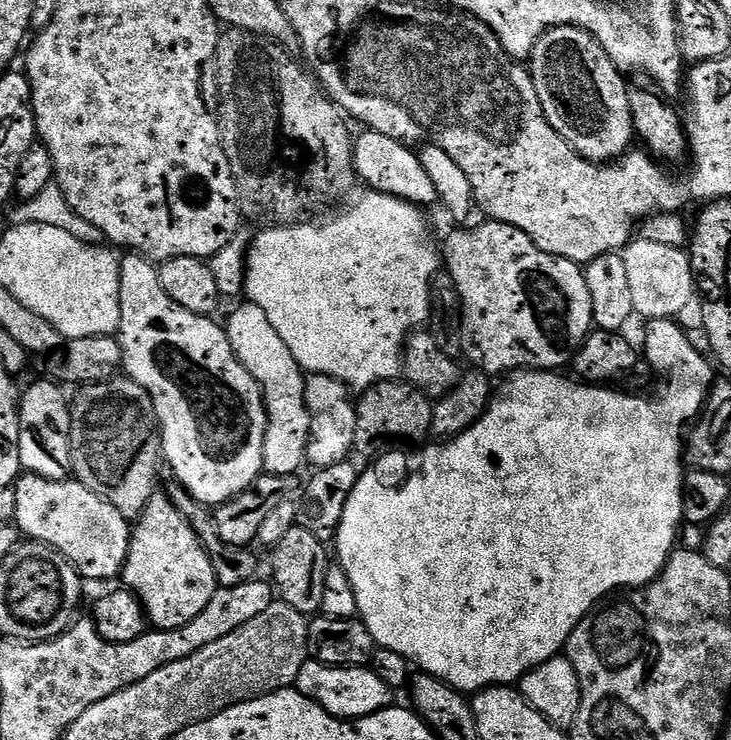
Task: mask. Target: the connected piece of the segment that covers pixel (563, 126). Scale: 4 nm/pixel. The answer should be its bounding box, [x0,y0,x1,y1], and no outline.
[530,24,634,162]

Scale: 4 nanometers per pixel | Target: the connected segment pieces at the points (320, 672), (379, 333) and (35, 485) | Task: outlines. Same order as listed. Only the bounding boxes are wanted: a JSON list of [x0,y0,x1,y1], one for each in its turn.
[[294,658,394,720],[244,190,442,390],[14,472,132,580]]

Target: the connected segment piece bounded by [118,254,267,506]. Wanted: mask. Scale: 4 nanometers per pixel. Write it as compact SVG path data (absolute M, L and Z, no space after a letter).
M139 254L125 256L128 257L120 260L120 330L118 333L124 359L123 371L126 373L127 379L142 386L142 390L146 390L146 394L150 394L150 398L154 402L156 421L160 424L162 456L167 467L168 464L172 467L171 475L182 486L186 486L186 490L190 494L194 494L194 498L198 498L198 502L219 506L228 500L233 500L247 488L251 488L252 483L264 472L263 447L267 432L267 406L264 404L264 391L260 388L259 382L247 372L246 367L235 356L225 329L220 324L216 325L217 321L213 317L190 314L190 310L179 308L170 298L170 294L166 294L166 290L162 290L160 273L153 261Z

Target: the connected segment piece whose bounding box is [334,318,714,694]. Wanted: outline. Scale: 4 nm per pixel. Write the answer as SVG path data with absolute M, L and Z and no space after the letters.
M675 319L654 320L647 327L648 337L644 340L648 347L646 360L652 363L654 371L660 372L660 385L656 388L660 397L656 404L644 396L611 392L608 386L567 380L564 374L521 370L511 373L503 381L505 384L495 389L482 418L478 418L478 422L474 422L474 426L467 428L461 436L447 442L432 442L417 447L409 451L412 452L409 456L404 450L389 450L375 457L369 463L372 465L361 471L354 494L350 494L350 502L346 502L346 514L342 514L342 522L336 531L334 556L342 570L346 570L350 586L354 586L354 598L358 598L358 619L364 623L366 630L370 630L377 646L394 650L394 654L402 654L409 665L437 676L457 692L475 694L483 688L512 686L530 670L542 666L542 662L561 655L570 634L580 625L582 618L586 618L605 598L611 597L615 588L643 588L664 569L677 547L676 531L684 520L688 407L692 404L693 413L696 414L704 411L714 383L714 364L703 351L700 353L688 341L689 333Z

